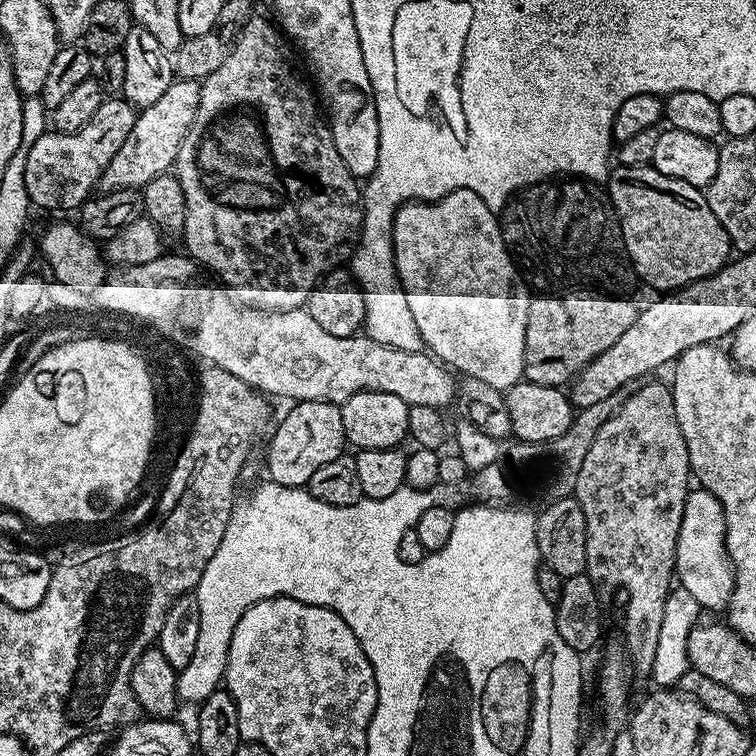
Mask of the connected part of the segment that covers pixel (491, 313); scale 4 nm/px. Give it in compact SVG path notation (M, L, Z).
M465 188L440 200L403 204L392 215L392 253L396 278L406 294L406 306L414 314L414 326L424 339L424 348L441 364L460 371L461 377L478 378L502 393L518 383L524 375L530 292L508 255L497 213L490 211L478 194Z

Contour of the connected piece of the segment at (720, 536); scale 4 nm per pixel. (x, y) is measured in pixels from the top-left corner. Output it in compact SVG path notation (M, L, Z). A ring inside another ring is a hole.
M699 486L689 491L682 510L682 524L678 530L676 543L674 576L679 587L688 590L700 604L701 609L727 609L734 577L732 564L728 560L728 551L724 545L724 511L718 498L714 498L714 494Z

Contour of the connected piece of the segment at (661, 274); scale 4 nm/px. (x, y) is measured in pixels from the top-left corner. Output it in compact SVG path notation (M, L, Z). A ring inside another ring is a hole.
M643 164L629 168L613 167L606 180L606 195L612 202L612 210L620 226L622 246L632 259L632 270L650 287L660 288L656 290L668 294L687 284L693 284L696 280L705 280L728 263L733 251L732 242L726 230L722 230L722 222L714 218L707 195L701 189L678 178L670 178L656 168Z

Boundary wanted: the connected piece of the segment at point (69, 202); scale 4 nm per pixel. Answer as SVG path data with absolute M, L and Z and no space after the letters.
M123 98L105 99L102 106L98 106L98 114L82 126L82 130L77 132L58 132L55 130L45 130L30 146L28 157L26 158L26 194L33 205L40 208L72 208L79 209L85 200L93 195L94 189L100 183L100 175L110 166L110 158L118 154L122 142L126 142L126 134L134 130L138 112L127 100Z

